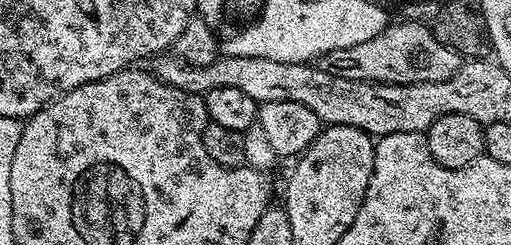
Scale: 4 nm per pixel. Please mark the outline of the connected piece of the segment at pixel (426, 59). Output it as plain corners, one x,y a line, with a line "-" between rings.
416,21
389,23
374,39
358,43
358,47
342,47
339,51
330,51
319,58
322,71
338,75
338,79
369,81
375,85
409,85
410,83
438,83
450,79
462,64
460,54
450,47
438,43
431,28
419,25

